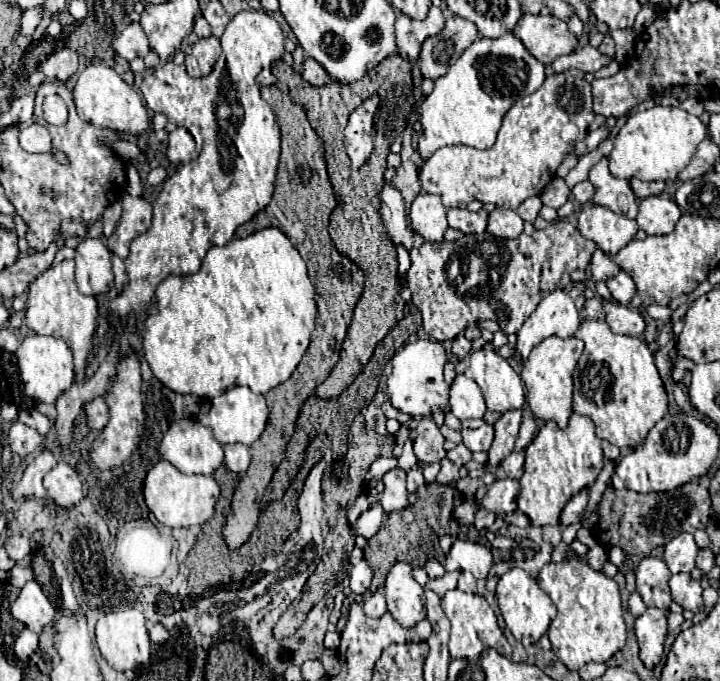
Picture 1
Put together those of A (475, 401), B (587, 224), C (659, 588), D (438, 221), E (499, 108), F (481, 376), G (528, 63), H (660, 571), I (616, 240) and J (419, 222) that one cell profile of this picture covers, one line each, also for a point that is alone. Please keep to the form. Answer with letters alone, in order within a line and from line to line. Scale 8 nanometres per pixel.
A
B I
C H
D J
E G
F

